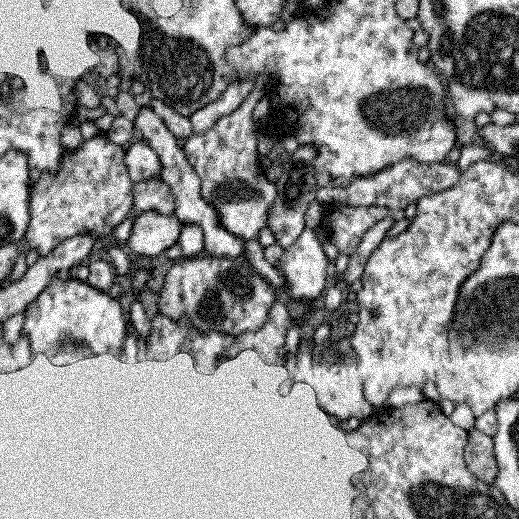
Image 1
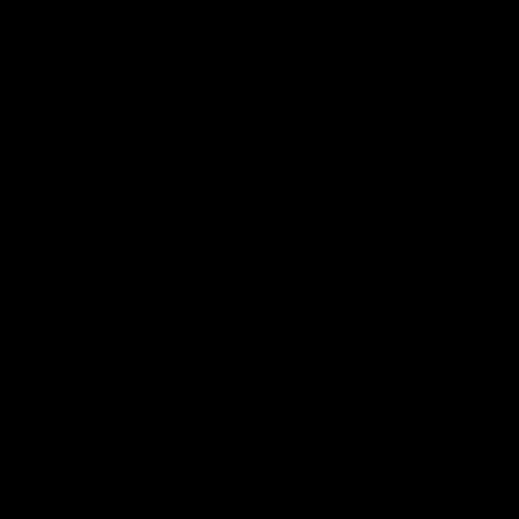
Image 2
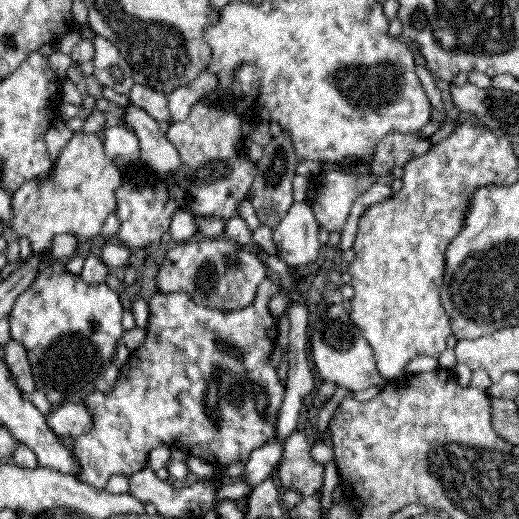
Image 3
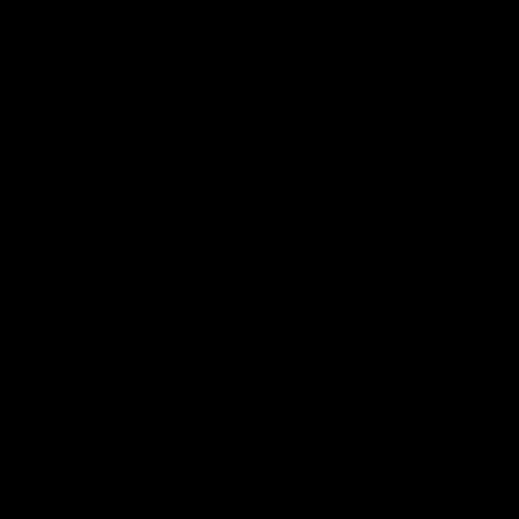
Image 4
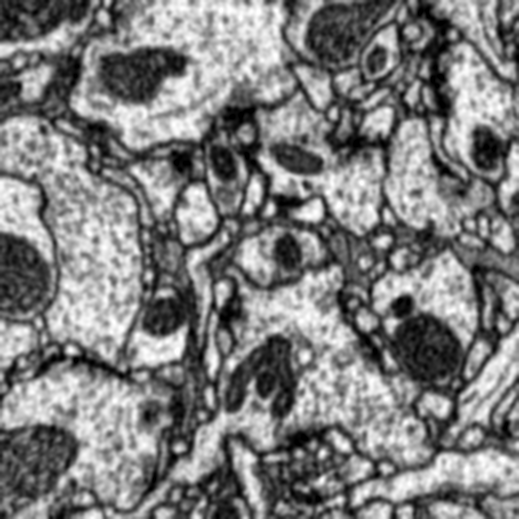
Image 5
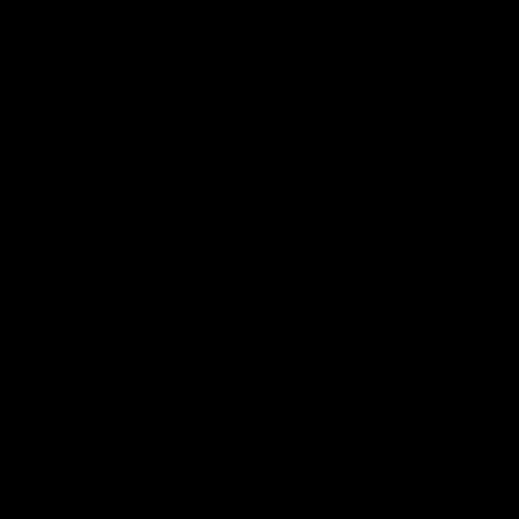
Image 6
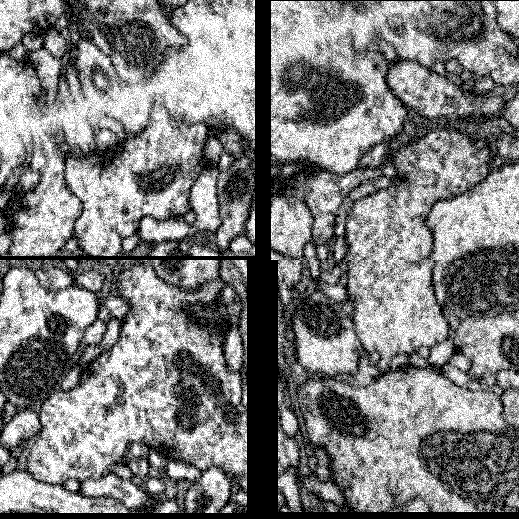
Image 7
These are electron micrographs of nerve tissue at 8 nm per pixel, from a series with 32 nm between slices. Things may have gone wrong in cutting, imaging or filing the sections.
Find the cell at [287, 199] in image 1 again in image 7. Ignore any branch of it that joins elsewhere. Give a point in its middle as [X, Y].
[235, 188]

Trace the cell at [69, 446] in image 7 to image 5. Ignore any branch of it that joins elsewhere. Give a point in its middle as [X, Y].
[262, 395]

